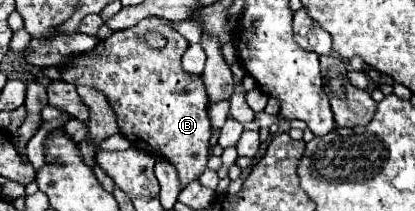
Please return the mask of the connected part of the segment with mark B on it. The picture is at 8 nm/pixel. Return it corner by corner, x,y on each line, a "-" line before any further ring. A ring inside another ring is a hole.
146,18
134,28
114,32
110,38
100,40
96,48
74,56
64,66
58,64
66,82
100,90
114,108
120,132
134,148
166,158
178,170
182,188
206,170
210,148
208,140
212,136
208,120
210,100
204,82
200,76
188,74
180,64
186,48
186,38
180,36
168,22
160,18
-
146,30
158,30
168,40
166,48
148,48
142,40

